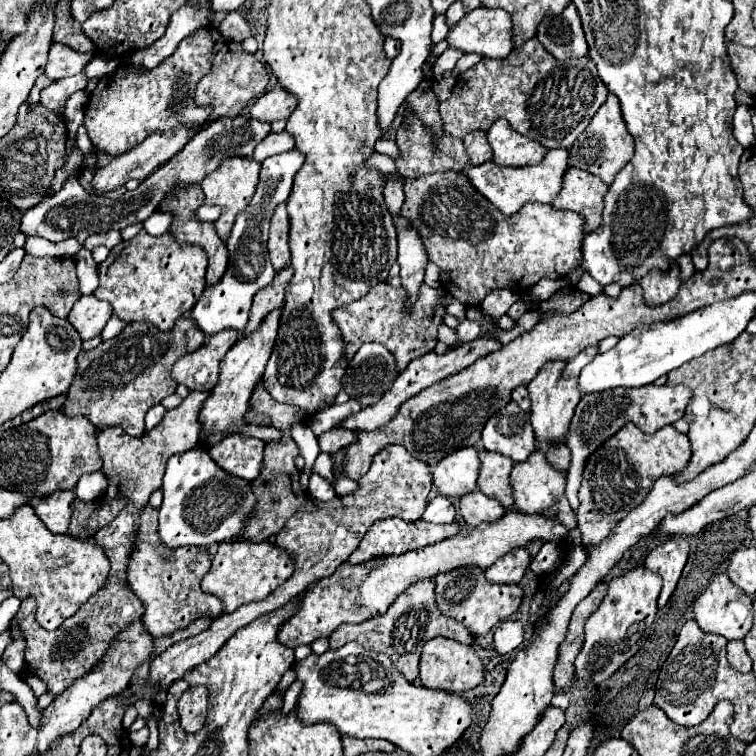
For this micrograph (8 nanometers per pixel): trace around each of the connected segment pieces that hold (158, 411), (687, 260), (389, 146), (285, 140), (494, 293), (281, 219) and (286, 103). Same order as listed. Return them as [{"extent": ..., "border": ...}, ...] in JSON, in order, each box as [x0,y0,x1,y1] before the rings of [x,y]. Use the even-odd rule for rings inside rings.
[{"extent":[145,404,165,430],"border":[[[161,404],[153,406],[153,408],[147,412],[147,418],[145,418],[145,422],[147,422],[147,428],[149,428],[149,430],[151,430],[151,428],[155,428],[155,426],[161,422],[161,416],[163,416],[163,412],[165,412],[165,408],[163,408]]]},{"extent":[677,254,695,280],"border":[[[683,254],[683,256],[679,256],[677,264],[679,264],[679,268],[681,268],[681,280],[687,280],[687,278],[691,278],[691,274],[695,272],[695,268],[693,268],[693,262],[691,262],[691,254]]]},{"extent":[375,138,401,160],"border":[[[381,138],[381,140],[375,144],[375,150],[377,150],[377,152],[381,152],[381,154],[391,156],[393,160],[397,160],[397,158],[401,156],[401,152],[399,152],[397,144],[395,144],[393,140],[385,140],[385,138]]]},{"extent":[253,130,295,162],"border":[[[287,130],[271,132],[261,144],[257,144],[253,158],[255,158],[257,162],[263,162],[265,158],[269,158],[269,156],[273,156],[273,154],[277,154],[277,152],[291,150],[293,146],[295,146],[295,140],[293,140],[293,136],[291,136]]]},{"extent":[481,290,519,318],"border":[[[489,290],[481,308],[493,318],[501,318],[509,308],[511,304],[515,304],[519,300],[519,296],[515,292],[509,292],[509,290]]]},{"extent":[269,204,291,272],"border":[[[285,204],[277,206],[273,220],[271,220],[271,230],[269,230],[269,256],[273,268],[279,272],[291,262],[291,252],[289,252],[289,214]]]},{"extent":[249,84,297,122],"border":[[[277,84],[273,90],[257,98],[249,112],[251,112],[251,118],[275,122],[275,120],[287,120],[295,108],[297,108],[297,98]]]}]

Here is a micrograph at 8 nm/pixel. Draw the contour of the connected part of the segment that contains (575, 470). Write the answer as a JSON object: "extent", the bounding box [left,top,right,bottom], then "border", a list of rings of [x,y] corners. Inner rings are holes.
{"extent":[565,386,691,510],"border":[[[645,386],[645,388],[613,388],[609,392],[595,392],[581,398],[581,402],[575,408],[575,414],[571,418],[571,428],[565,434],[565,444],[571,450],[571,466],[567,474],[567,500],[573,510],[577,510],[577,492],[581,486],[581,476],[587,464],[587,458],[611,436],[615,436],[617,430],[621,430],[627,422],[633,422],[639,426],[645,434],[653,434],[661,430],[663,426],[669,426],[683,418],[685,408],[691,400],[691,392],[685,386]]]}

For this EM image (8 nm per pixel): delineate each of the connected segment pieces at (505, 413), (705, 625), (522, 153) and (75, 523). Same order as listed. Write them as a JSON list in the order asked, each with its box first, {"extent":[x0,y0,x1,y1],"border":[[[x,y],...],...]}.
[{"extent":[481,402,537,462],"border":[[[513,402],[503,406],[483,426],[481,446],[489,452],[509,456],[515,462],[527,460],[529,454],[537,448],[529,412],[517,408]]]},{"extent":[693,574,753,640],"border":[[[717,574],[709,588],[695,600],[693,604],[693,612],[695,612],[695,622],[699,624],[699,628],[703,632],[709,634],[719,634],[727,640],[741,640],[747,632],[749,626],[753,624],[753,614],[751,614],[751,598],[741,592],[727,574]]]},{"extent":[487,120,547,166],"border":[[[495,120],[487,132],[489,144],[493,148],[493,162],[499,166],[529,166],[539,164],[547,148],[529,140],[523,134],[517,134],[507,120]]]},{"extent":[67,498,127,538],"border":[[[115,498],[105,504],[101,504],[99,500],[95,500],[95,502],[75,500],[75,508],[73,508],[73,516],[71,516],[67,534],[73,538],[93,536],[97,530],[101,530],[109,522],[113,522],[113,518],[123,510],[125,504],[127,504],[125,498]]]}]

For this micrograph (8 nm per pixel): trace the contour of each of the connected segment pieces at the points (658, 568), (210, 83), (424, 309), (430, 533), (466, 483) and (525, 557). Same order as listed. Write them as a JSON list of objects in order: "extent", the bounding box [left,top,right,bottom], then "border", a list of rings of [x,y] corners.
[{"extent":[645,536,689,608],"border":[[[683,536],[661,540],[645,558],[645,568],[661,574],[663,588],[659,594],[659,606],[663,608],[673,594],[677,580],[683,572],[683,566],[689,556],[689,542]]]},{"extent":[195,42,269,126],"border":[[[225,42],[221,52],[217,52],[217,56],[213,60],[211,72],[197,84],[195,103],[198,106],[209,105],[213,108],[209,118],[201,126],[205,126],[213,120],[219,120],[223,116],[237,116],[253,98],[257,98],[265,92],[267,82],[269,82],[269,74],[265,70],[263,62],[259,62],[253,54],[245,52],[239,42]]]},{"extent":[333,282,445,370],"border":[[[385,282],[385,284],[377,284],[377,288],[373,288],[373,292],[369,292],[361,300],[341,306],[333,312],[333,320],[343,332],[347,360],[351,360],[357,354],[361,344],[379,342],[385,348],[389,348],[389,352],[395,356],[397,368],[403,370],[413,358],[419,358],[435,348],[437,328],[439,324],[443,324],[443,316],[445,316],[445,306],[439,304],[437,290],[423,284],[421,298],[409,308],[403,304],[405,296],[407,296],[405,288],[393,288],[389,282]]]},{"extent":[349,518,459,564],"border":[[[385,518],[385,520],[379,520],[377,524],[373,524],[373,528],[369,528],[369,532],[363,536],[359,548],[349,556],[349,562],[351,564],[361,564],[361,562],[377,558],[377,556],[405,554],[409,550],[441,542],[443,538],[449,538],[449,536],[457,534],[457,530],[459,530],[459,524],[445,524],[445,526],[441,526],[441,524],[431,524],[431,522],[425,522],[425,520],[405,522],[401,518]]]},{"extent":[433,448,481,496],"border":[[[461,448],[435,464],[433,484],[443,496],[463,496],[475,490],[479,468],[481,462],[477,448]]]},{"extent":[485,548,531,584],"border":[[[517,548],[503,558],[499,558],[493,566],[485,570],[485,576],[493,584],[517,584],[531,564],[531,554],[525,548]]]}]

